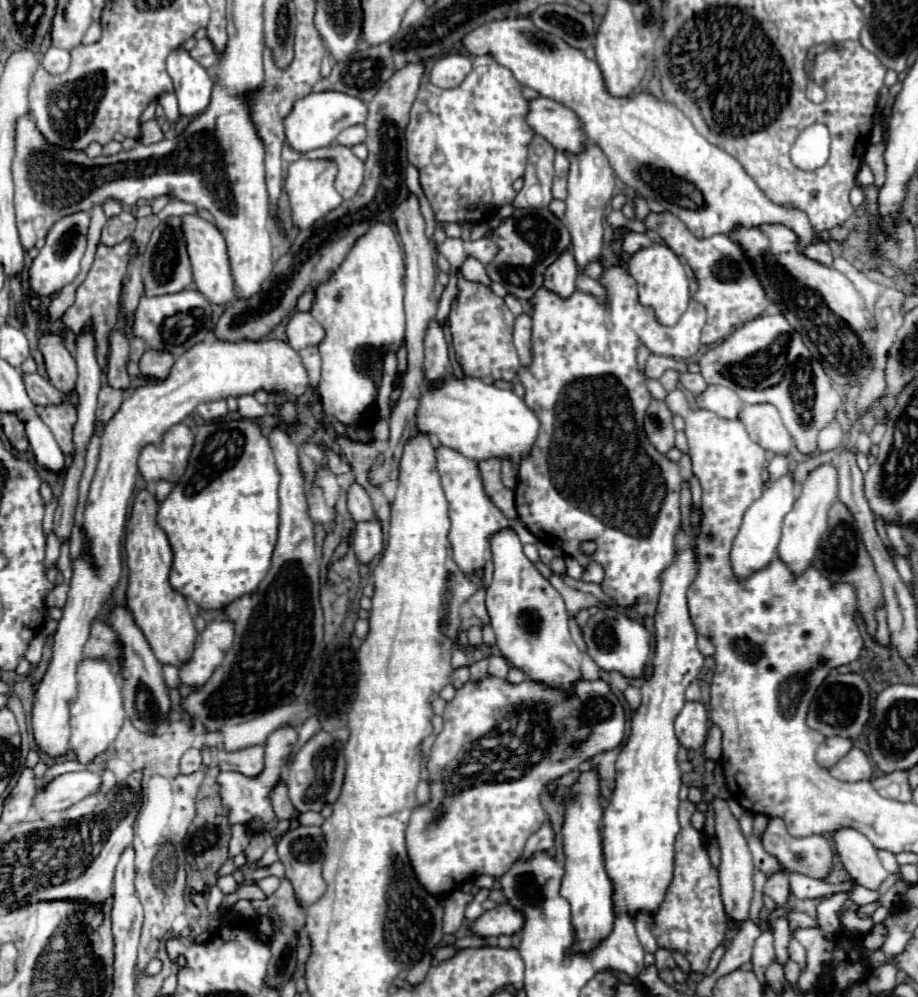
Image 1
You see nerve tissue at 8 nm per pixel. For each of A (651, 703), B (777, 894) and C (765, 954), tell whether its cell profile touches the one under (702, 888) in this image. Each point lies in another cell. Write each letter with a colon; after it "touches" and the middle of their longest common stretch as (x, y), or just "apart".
A: touches (673, 857)
B: apart
C: apart

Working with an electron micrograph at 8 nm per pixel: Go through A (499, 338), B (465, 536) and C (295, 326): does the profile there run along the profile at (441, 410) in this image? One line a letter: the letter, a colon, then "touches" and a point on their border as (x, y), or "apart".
A: touches (479, 379)
B: touches (459, 452)
C: apart

